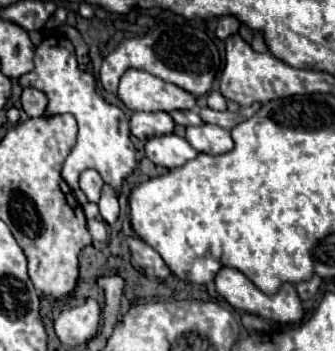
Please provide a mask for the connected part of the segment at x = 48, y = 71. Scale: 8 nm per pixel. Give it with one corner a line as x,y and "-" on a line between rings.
64,35
44,39
34,51
34,71
22,75
18,81
22,87
34,87
48,97
46,115
70,113
78,119
78,141
64,161
62,177
76,189
78,175
86,169
96,169
104,183
110,185
116,195
122,193
122,183
136,169
136,149
130,141
130,125
120,107
106,103
96,90
96,81
90,73
78,69
74,45

